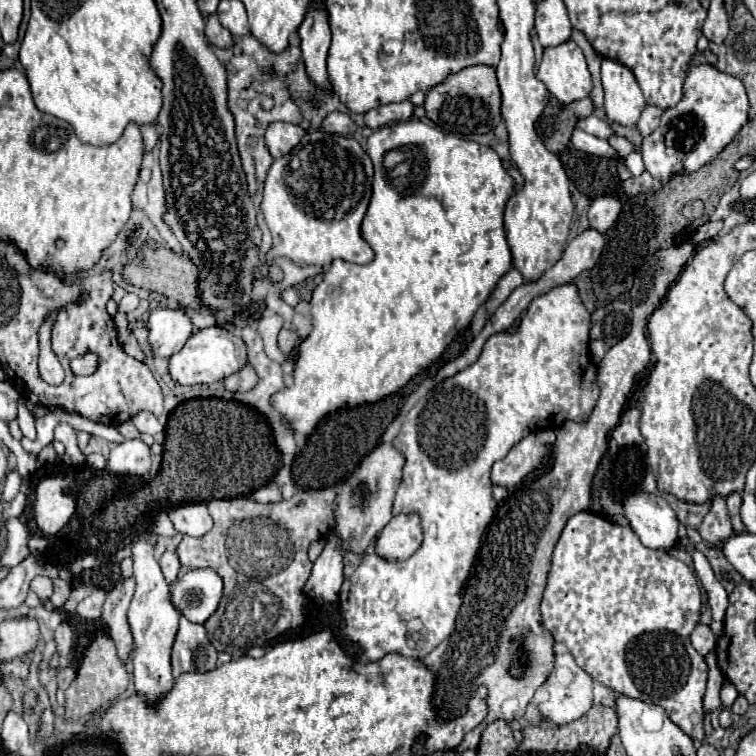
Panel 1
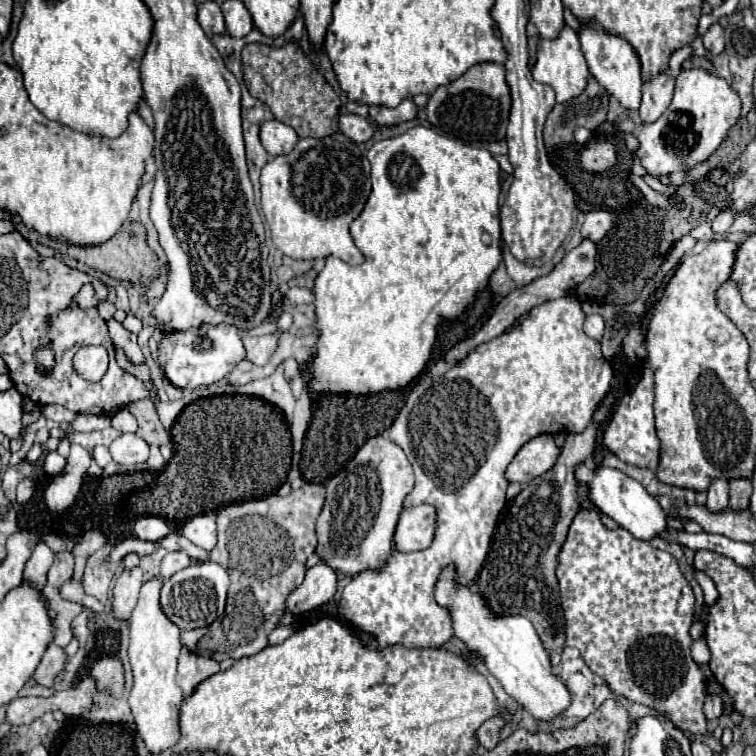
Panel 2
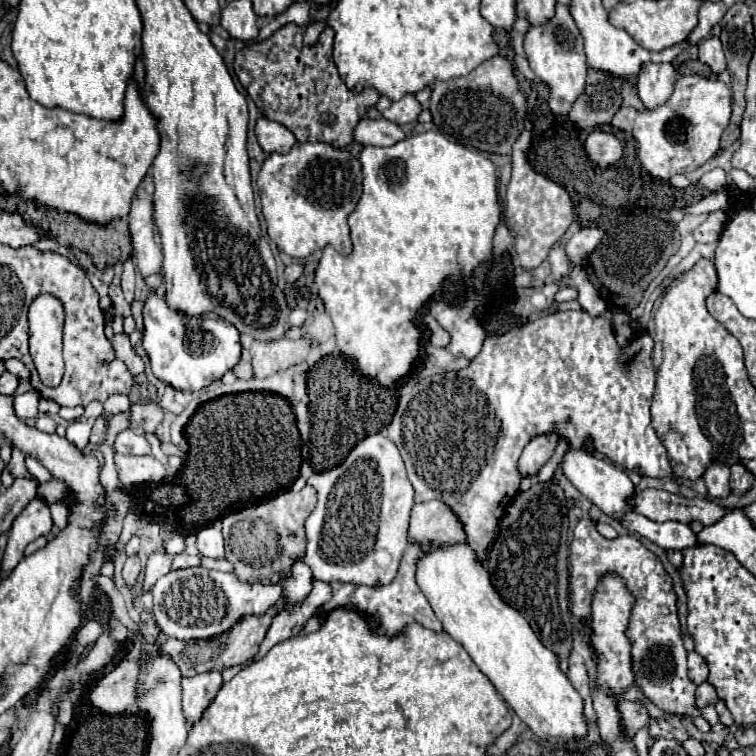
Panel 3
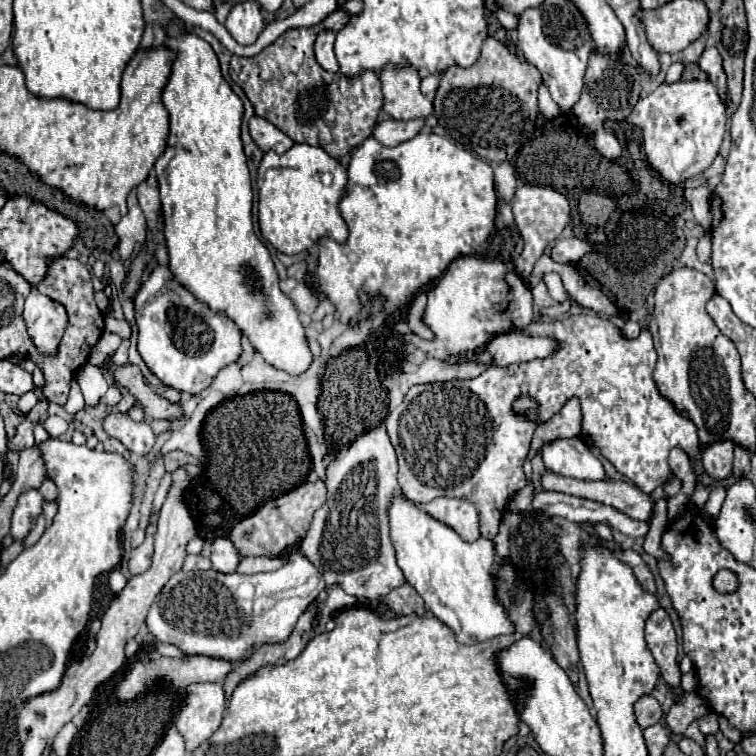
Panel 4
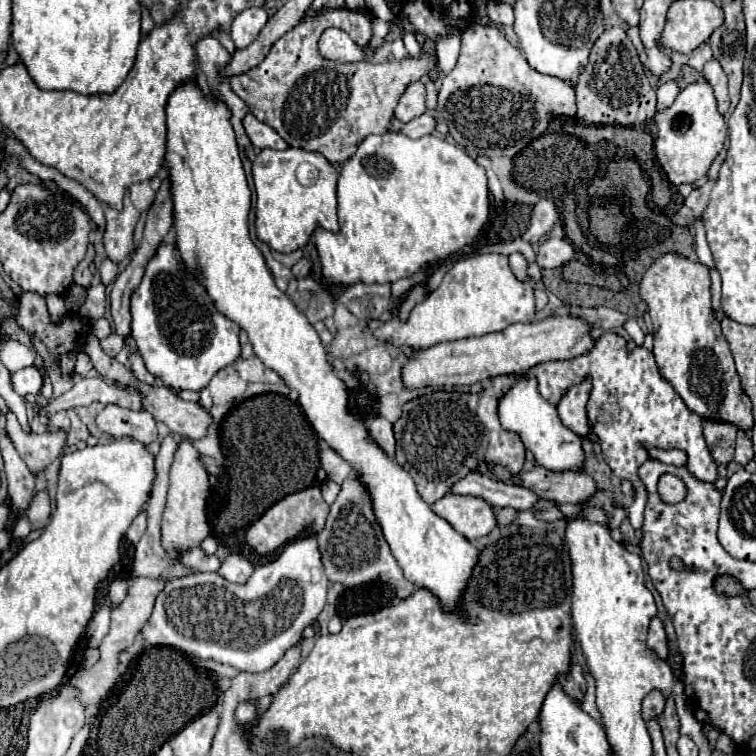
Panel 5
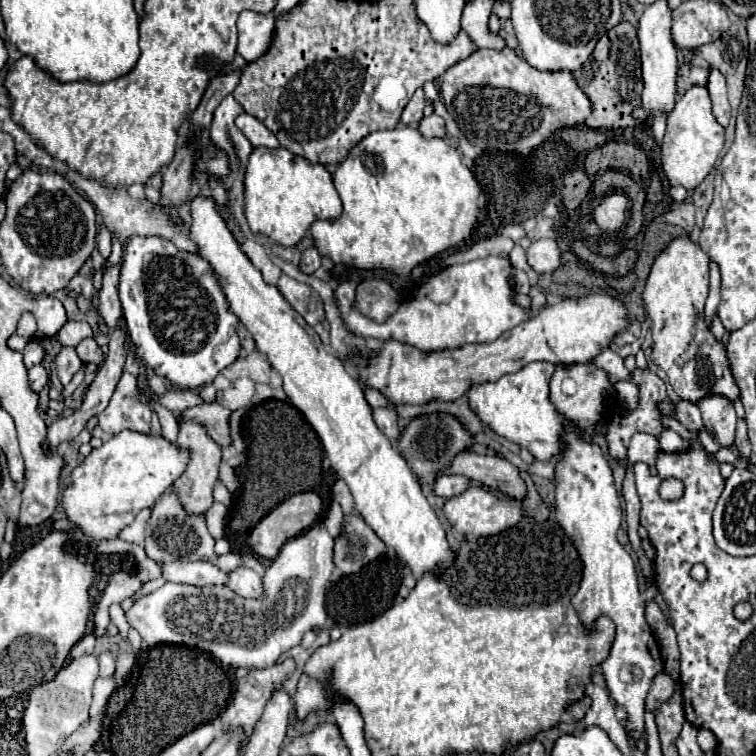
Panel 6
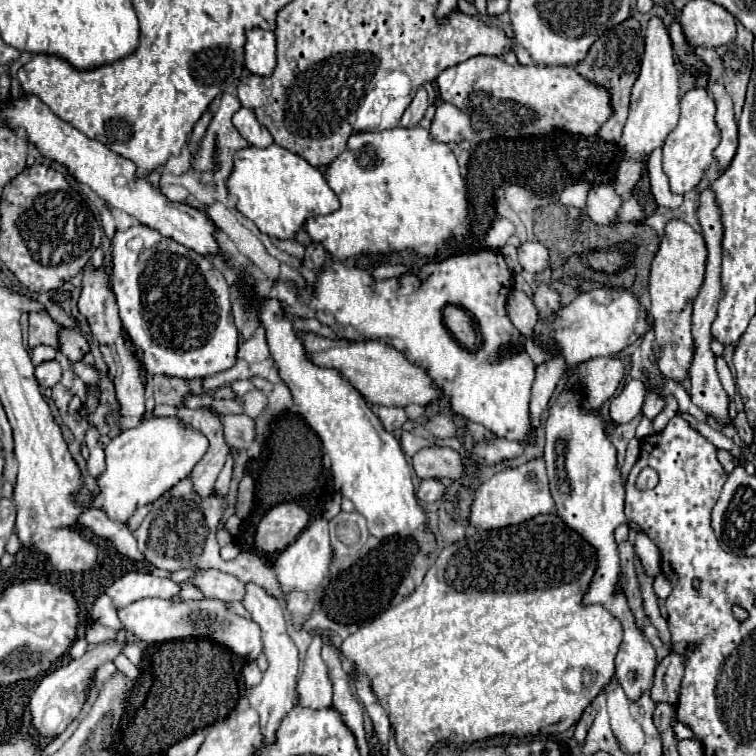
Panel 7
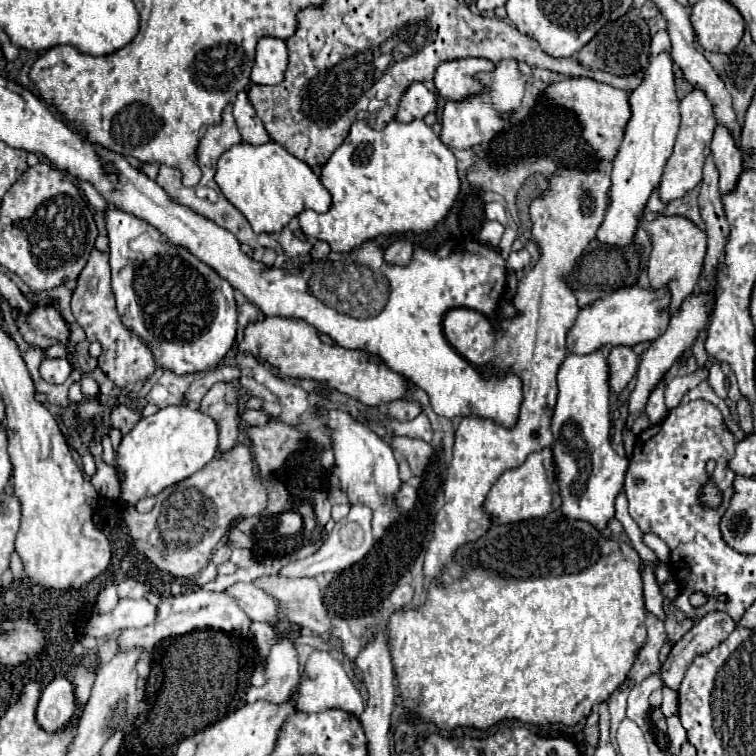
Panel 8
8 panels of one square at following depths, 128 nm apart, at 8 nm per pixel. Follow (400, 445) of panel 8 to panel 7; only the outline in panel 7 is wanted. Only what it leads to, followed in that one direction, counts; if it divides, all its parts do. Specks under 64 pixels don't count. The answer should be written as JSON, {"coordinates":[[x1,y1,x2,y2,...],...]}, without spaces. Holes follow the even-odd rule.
{"coordinates":[[422,448,416,452,412,462,418,478,442,478,442,480,458,480,464,476,466,466,460,454,452,448]]}

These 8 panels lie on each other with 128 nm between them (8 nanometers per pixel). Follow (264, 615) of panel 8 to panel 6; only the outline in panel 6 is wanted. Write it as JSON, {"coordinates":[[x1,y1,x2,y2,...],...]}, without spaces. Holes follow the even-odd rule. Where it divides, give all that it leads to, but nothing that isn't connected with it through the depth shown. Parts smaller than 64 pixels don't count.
{"coordinates":[[162,562,162,578,168,582,180,582,180,584,226,584,226,572,218,570,210,562]]}

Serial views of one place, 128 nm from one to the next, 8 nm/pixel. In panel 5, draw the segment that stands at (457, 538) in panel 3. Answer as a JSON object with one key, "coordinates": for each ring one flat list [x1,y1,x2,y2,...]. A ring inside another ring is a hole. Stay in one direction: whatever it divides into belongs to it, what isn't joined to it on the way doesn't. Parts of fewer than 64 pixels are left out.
{"coordinates":[[448,494,432,504,432,510,450,522,464,538,478,540,496,528,496,514,490,504,474,496]]}

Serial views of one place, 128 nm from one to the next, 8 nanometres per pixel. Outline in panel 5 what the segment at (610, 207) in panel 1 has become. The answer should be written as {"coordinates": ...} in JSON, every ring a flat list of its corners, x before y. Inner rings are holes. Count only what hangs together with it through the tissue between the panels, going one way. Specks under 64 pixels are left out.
{"coordinates":[[548,238,540,244,538,266,540,268,558,268,574,258,574,246,566,238]]}

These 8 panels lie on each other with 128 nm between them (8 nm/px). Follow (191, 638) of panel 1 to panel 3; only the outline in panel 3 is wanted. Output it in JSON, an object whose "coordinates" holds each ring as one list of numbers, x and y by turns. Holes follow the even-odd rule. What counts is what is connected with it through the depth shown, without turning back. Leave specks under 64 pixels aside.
{"coordinates":[[218,670,194,674,194,676,182,676,182,706,188,726,202,716,206,710,206,704,214,698,214,692,222,686,222,676]]}

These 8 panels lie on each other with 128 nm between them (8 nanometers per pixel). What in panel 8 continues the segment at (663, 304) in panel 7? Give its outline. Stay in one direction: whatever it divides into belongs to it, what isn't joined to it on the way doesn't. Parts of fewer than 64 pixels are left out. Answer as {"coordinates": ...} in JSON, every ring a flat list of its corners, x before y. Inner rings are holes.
{"coordinates":[[660,216,652,222,644,222,644,228,652,238,652,254,648,260,648,278,654,290,668,288,670,306,668,312,674,314,680,310,680,304,694,292,698,278,702,274,704,256,706,256,706,234,698,230,688,218,682,216],[668,374,658,382,658,386,652,390,650,398,645,407,645,412,648,414,648,418,651,424,657,424,662,421,667,415,664,388,666,388,666,380,668,380]]}

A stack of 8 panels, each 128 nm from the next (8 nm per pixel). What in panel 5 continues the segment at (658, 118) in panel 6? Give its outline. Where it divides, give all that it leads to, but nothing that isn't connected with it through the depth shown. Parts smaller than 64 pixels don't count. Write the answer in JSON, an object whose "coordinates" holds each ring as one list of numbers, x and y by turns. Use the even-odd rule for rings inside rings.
{"coordinates":[[668,80,668,82,664,82,658,90,656,90,656,94,658,94,658,106,660,108,668,108,672,102,674,102,674,96,680,92,680,88,678,88,678,82,676,80]]}

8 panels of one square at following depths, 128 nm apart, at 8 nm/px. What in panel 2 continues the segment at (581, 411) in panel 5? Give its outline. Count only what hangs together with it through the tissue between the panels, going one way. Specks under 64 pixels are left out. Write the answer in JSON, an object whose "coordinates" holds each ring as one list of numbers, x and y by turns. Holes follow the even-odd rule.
{"coordinates":[[540,434,532,440,528,440,514,460,506,468,506,480,508,482,532,482,536,476,550,470,560,456,560,448,554,442,552,434]]}

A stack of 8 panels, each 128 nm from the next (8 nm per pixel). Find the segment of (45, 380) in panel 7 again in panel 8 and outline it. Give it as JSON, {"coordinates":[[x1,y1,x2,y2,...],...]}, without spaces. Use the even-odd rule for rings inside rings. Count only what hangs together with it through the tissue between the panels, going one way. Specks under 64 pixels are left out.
{"coordinates":[[44,358,40,364,40,376,50,384,64,384,72,366,66,358]]}

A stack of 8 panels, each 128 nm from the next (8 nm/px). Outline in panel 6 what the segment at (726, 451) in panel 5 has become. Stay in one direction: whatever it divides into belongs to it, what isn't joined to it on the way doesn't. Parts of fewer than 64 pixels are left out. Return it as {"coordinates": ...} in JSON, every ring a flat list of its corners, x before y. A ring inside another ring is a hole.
{"coordinates":[[706,396,698,402,698,408,702,410,704,430,712,434,712,438,720,446,730,448,734,444,734,430,736,430,734,404,724,396]]}

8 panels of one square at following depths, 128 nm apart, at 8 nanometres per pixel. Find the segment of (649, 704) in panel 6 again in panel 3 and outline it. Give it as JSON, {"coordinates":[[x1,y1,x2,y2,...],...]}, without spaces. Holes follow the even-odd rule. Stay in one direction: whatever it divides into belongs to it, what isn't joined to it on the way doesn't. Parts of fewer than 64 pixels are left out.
{"coordinates":[[620,700,618,702,618,712,620,712,620,722,624,724,624,734,630,736,630,738,640,728,644,728,646,722,648,722,648,710,642,704,638,704,638,702]]}

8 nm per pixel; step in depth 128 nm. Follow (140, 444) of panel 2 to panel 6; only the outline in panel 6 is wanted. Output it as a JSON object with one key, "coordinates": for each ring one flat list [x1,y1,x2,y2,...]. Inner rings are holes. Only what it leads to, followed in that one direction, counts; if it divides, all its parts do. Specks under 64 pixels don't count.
{"coordinates":[[124,374,118,382,118,388,106,406,104,412,98,414,98,426,108,434,120,434,122,430,136,430,142,434,150,432,150,416,152,410,146,404,140,404,136,398,136,378,132,374]]}

